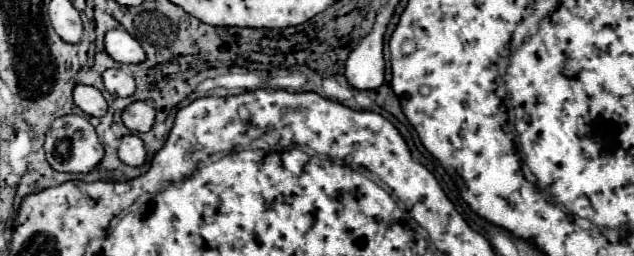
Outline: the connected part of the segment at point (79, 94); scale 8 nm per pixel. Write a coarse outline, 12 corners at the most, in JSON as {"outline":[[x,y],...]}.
{"outline":[[89,85],[73,89],[75,105],[87,113],[101,117],[107,103],[99,89]]}

